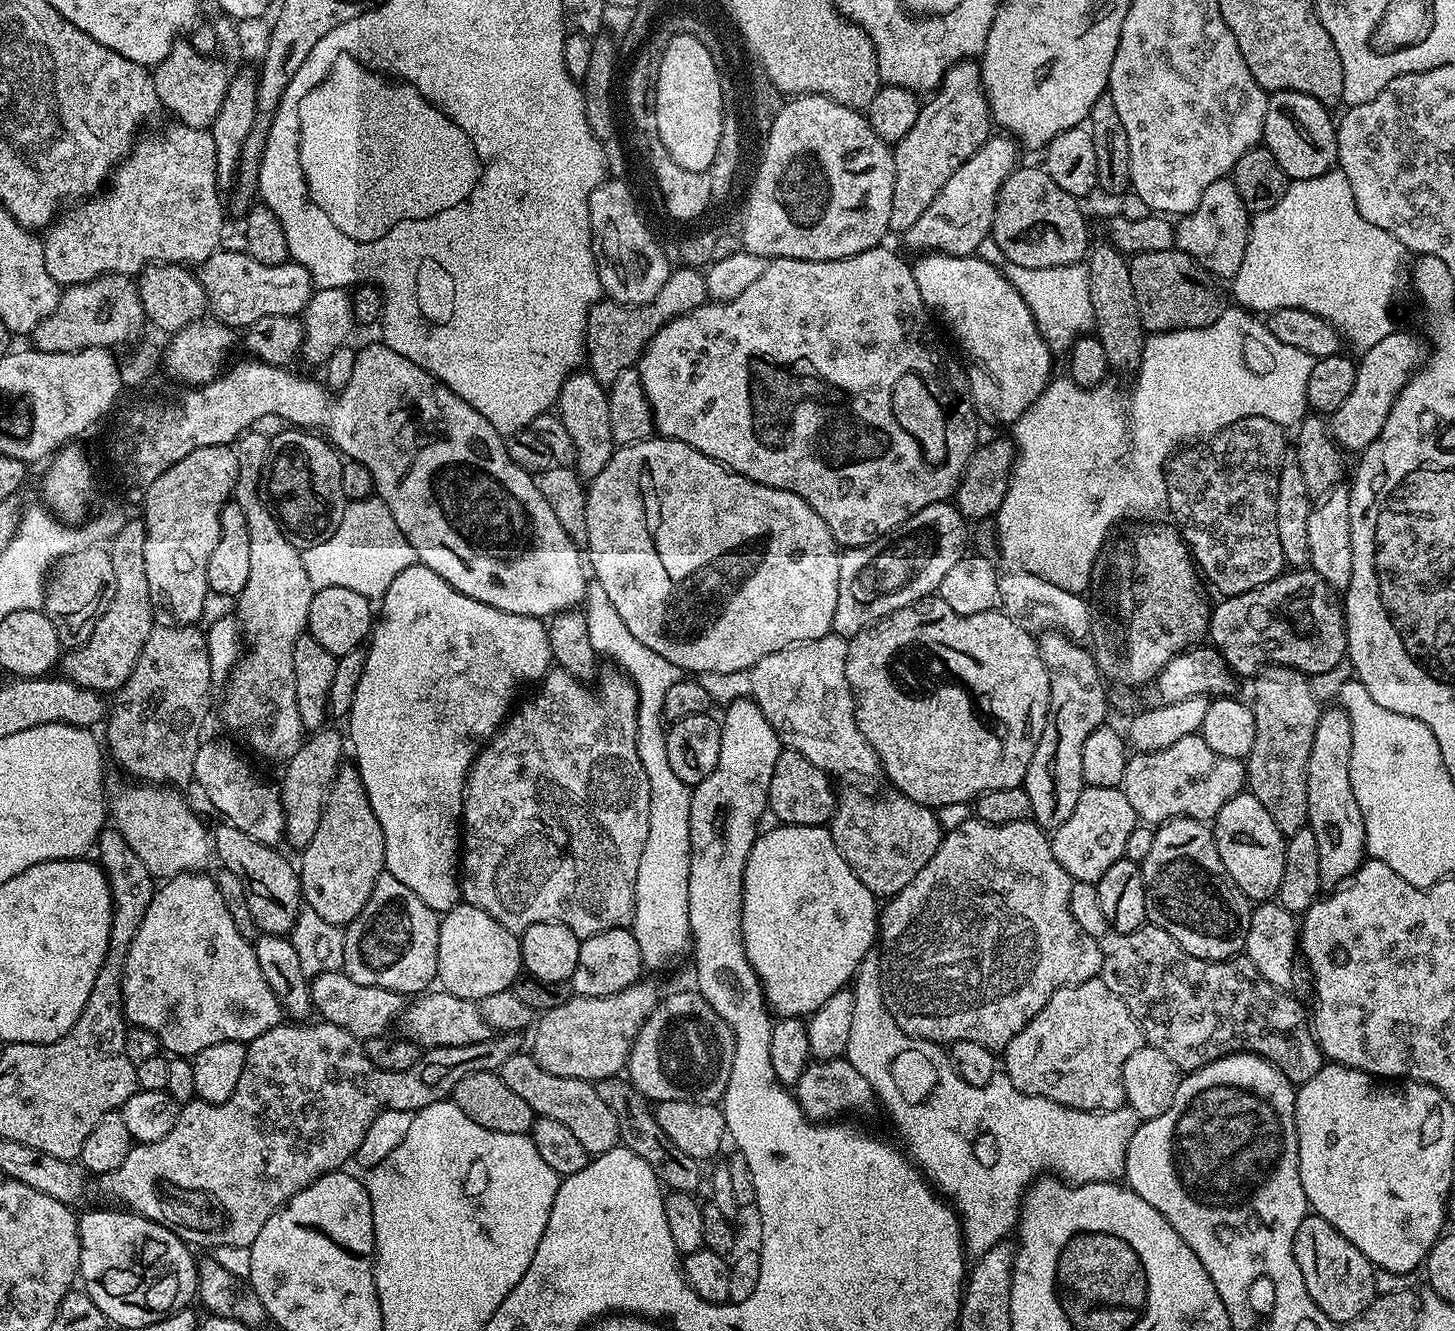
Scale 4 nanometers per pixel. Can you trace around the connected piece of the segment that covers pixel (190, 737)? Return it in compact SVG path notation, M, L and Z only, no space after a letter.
M167 622L161 626L153 627L150 638L146 638L146 646L142 646L142 654L138 654L138 662L126 678L126 682L120 687L119 692L115 693L113 702L110 704L110 711L106 716L106 725L108 724L108 744L106 740L106 752L116 759L116 764L124 772L129 772L131 779L136 782L147 782L150 784L159 784L161 786L181 786L180 784L192 784L194 780L194 754L198 754L198 746L201 743L202 735L200 731L204 728L204 723L208 720L208 711L213 711L214 700L212 704L212 687L214 681L212 678L212 667L210 666L210 654L208 653L208 637L203 631L199 632L196 626L177 626L175 623Z

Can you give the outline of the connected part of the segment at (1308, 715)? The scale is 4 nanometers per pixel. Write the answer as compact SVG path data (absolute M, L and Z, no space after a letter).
M1269 664L1256 673L1254 683L1256 697L1251 697L1250 703L1256 733L1254 750L1246 758L1246 788L1266 806L1266 814L1274 818L1274 826L1287 838L1308 827L1306 766L1322 704L1312 693L1313 681L1297 668Z

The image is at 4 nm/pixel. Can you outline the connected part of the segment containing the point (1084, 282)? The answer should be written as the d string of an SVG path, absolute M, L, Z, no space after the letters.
M1083 263L1049 268L1027 268L1008 264L1003 273L1014 286L1014 290L1022 294L1026 306L1030 306L1030 314L1034 314L1038 330L1053 353L1067 353L1072 343L1093 331L1090 282L1087 267Z

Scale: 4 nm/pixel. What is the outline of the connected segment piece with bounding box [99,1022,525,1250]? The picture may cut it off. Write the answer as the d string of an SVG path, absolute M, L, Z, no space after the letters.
M281 1022L270 1030L258 1034L258 1038L249 1040L246 1045L246 1066L242 1066L242 1078L238 1078L238 1086L234 1086L234 1094L221 1104L211 1104L199 1098L188 1101L181 1107L178 1114L178 1122L174 1122L174 1130L166 1134L166 1138L158 1138L158 1142L149 1144L133 1143L130 1154L118 1170L103 1173L99 1177L100 1188L108 1196L121 1200L125 1209L131 1210L138 1216L144 1216L148 1220L158 1222L175 1232L185 1244L195 1246L197 1249L216 1249L220 1246L244 1246L251 1248L262 1231L262 1226L270 1222L270 1218L278 1209L284 1207L290 1198L294 1198L306 1186L310 1186L319 1176L325 1176L327 1172L335 1172L343 1169L348 1159L352 1160L357 1155L359 1146L362 1145L370 1124L384 1111L410 1111L417 1113L420 1109L430 1106L436 1100L451 1097L454 1086L466 1078L466 1074L475 1072L494 1072L500 1069L502 1062L514 1058L525 1047L524 1036L505 1032L493 1034L486 1042L474 1042L470 1046L446 1046L445 1048L430 1048L421 1055L410 1070L382 1070L370 1062L370 1058L364 1052L363 1043L355 1040L346 1030L342 1030L333 1024L323 1022Z

